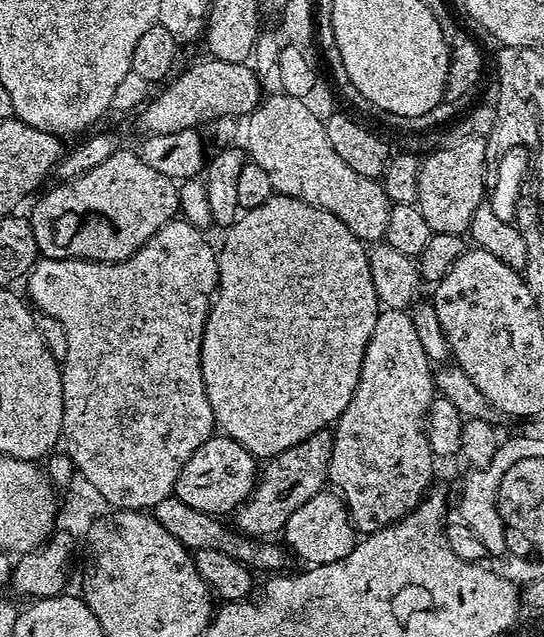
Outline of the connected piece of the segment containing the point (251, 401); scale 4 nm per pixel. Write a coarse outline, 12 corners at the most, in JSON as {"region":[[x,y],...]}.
{"region":[[275,193],[216,251],[200,365],[265,461],[337,423],[367,244]]}

